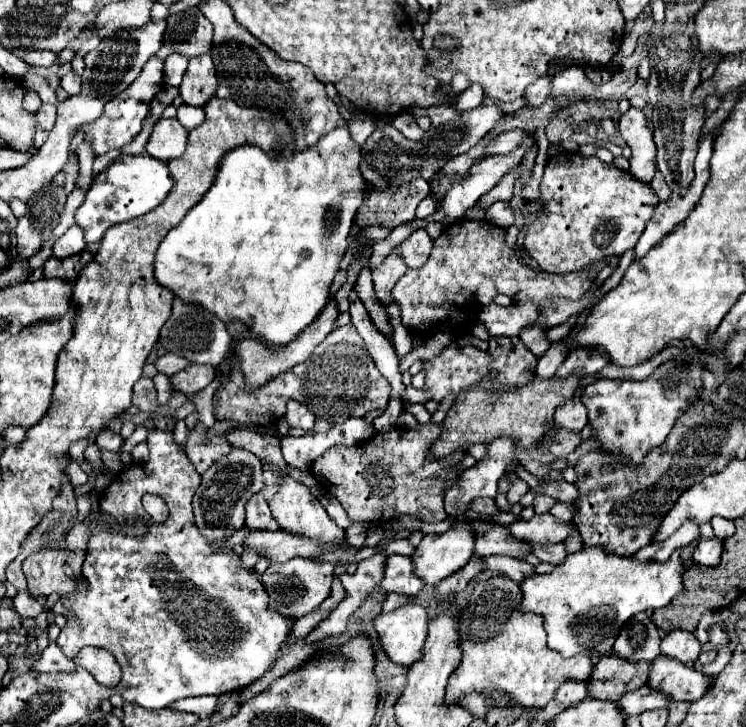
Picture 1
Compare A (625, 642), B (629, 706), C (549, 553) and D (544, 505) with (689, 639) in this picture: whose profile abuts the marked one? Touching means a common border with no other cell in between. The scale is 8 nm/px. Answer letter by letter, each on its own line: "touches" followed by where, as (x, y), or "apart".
A: touches (659, 647)
B: apart
C: apart
D: apart

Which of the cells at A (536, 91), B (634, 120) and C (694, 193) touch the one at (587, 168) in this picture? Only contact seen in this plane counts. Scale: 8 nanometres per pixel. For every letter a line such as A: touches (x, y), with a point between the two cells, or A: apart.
A: apart
B: touches (637, 178)
C: touches (646, 225)

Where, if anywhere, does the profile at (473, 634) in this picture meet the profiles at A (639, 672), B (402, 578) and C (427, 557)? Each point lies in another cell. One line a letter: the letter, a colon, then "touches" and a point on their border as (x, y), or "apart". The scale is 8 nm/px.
A: touches (591, 670)
B: apart
C: apart

